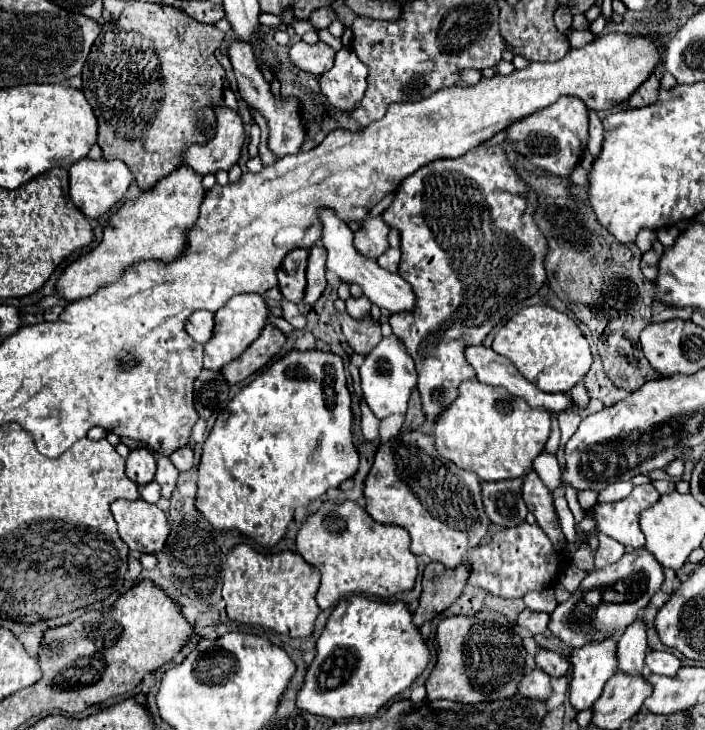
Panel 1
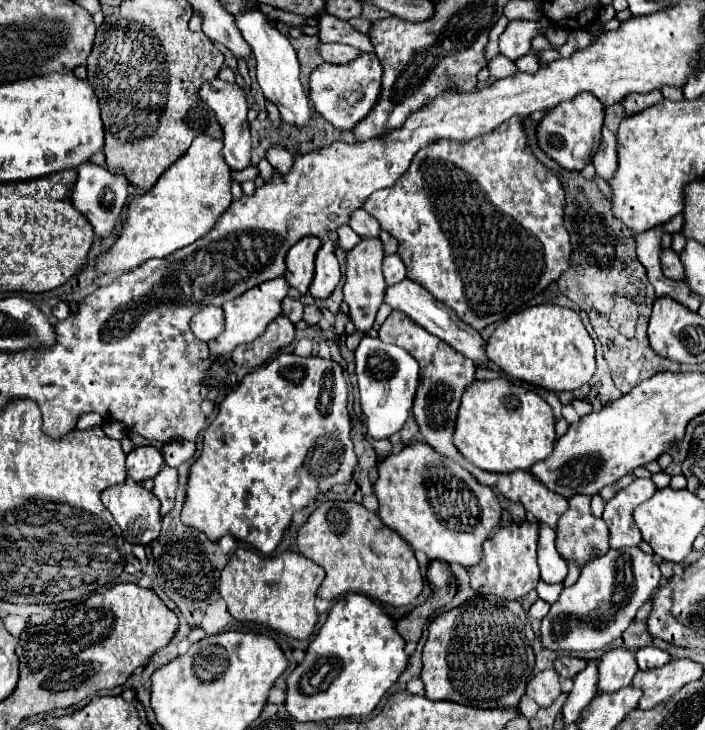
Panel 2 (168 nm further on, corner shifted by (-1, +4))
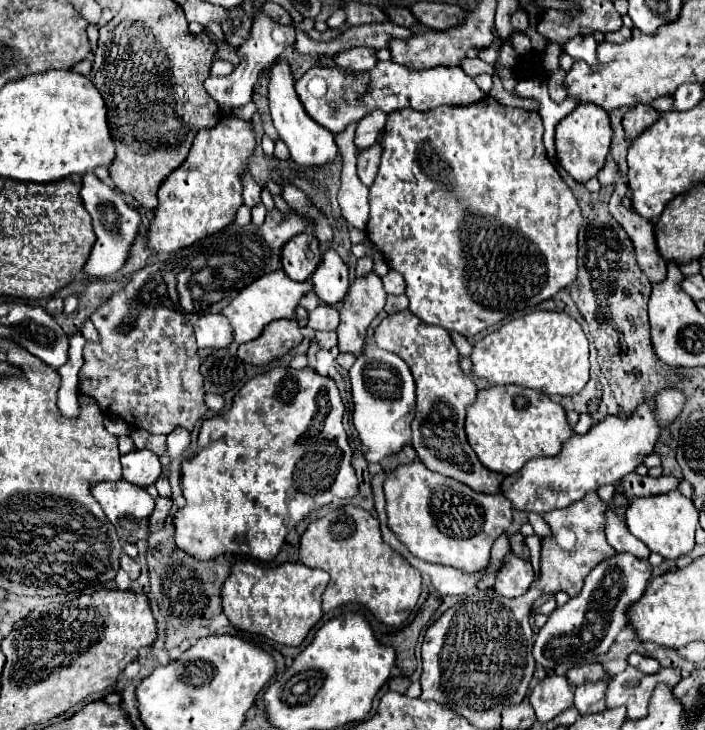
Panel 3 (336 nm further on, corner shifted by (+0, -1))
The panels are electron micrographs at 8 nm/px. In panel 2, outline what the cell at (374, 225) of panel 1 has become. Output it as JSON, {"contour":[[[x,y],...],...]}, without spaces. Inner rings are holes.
{"contour":[[[361,239],[361,243],[347,253],[347,281],[343,285],[343,293],[345,303],[349,305],[349,319],[361,333],[367,333],[373,327],[375,313],[383,303],[383,293],[387,285],[383,279],[381,263],[383,263],[383,247],[379,239]]]}

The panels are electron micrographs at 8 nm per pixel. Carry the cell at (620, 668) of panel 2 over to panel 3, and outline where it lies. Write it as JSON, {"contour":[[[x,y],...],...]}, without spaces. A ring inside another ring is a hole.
{"contour":[[[606,674],[598,682],[584,682],[576,686],[576,698],[574,706],[580,710],[580,714],[594,714],[606,710],[606,690],[612,676]]]}

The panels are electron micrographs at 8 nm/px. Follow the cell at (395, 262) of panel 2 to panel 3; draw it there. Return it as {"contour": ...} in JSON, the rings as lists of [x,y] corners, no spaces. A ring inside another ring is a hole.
{"contour":[[[388,270],[388,274],[382,278],[382,282],[384,282],[384,290],[386,290],[388,294],[404,294],[406,284],[404,284],[402,274],[398,274],[398,272],[394,272],[394,270]]]}

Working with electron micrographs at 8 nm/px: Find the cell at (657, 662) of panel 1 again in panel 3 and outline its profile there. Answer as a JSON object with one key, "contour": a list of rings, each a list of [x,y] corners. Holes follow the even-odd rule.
{"contour":[[[630,654],[628,656],[628,664],[638,668],[644,674],[654,674],[660,670],[660,662],[648,654]]]}

